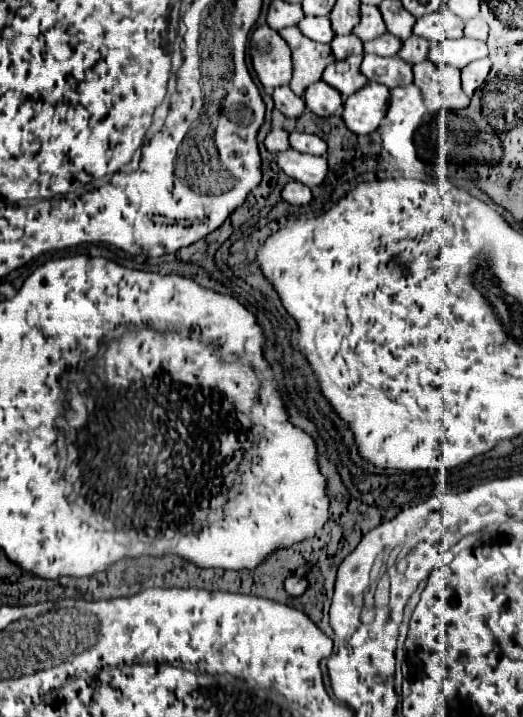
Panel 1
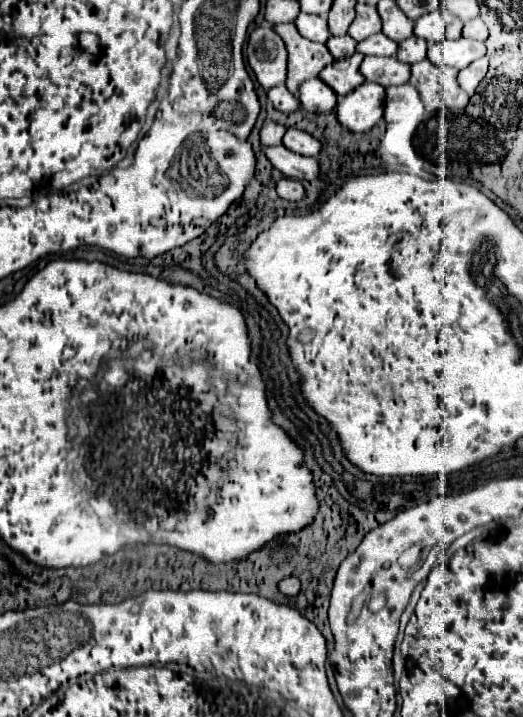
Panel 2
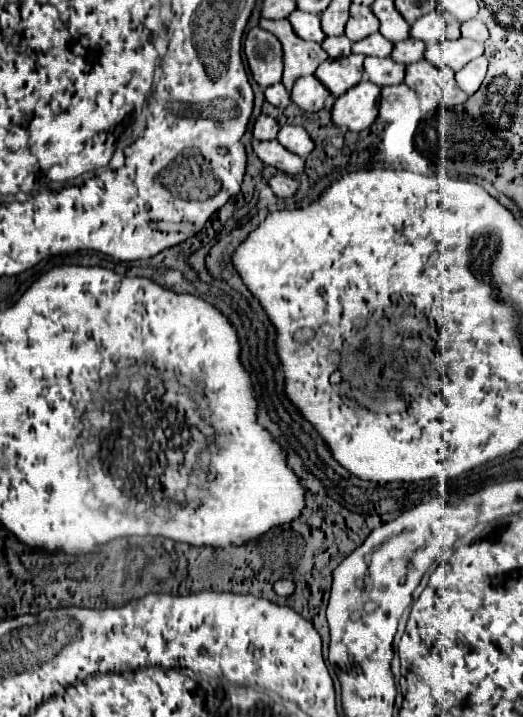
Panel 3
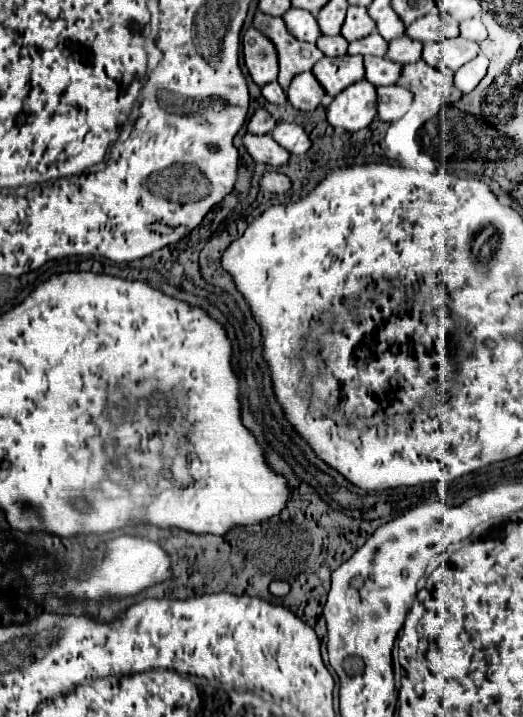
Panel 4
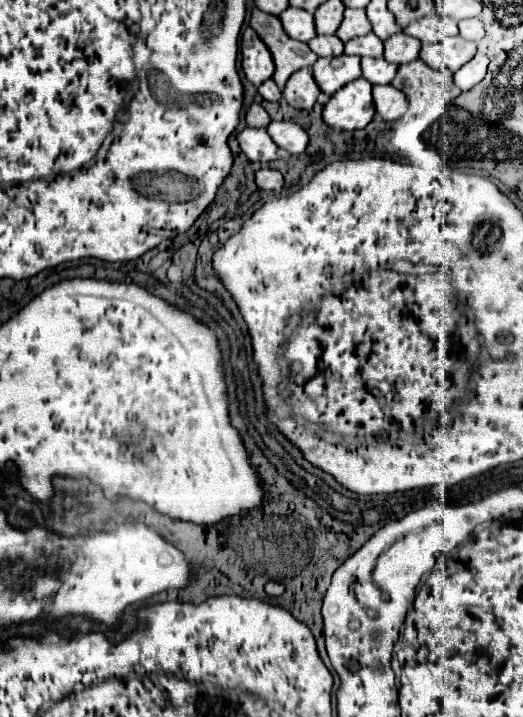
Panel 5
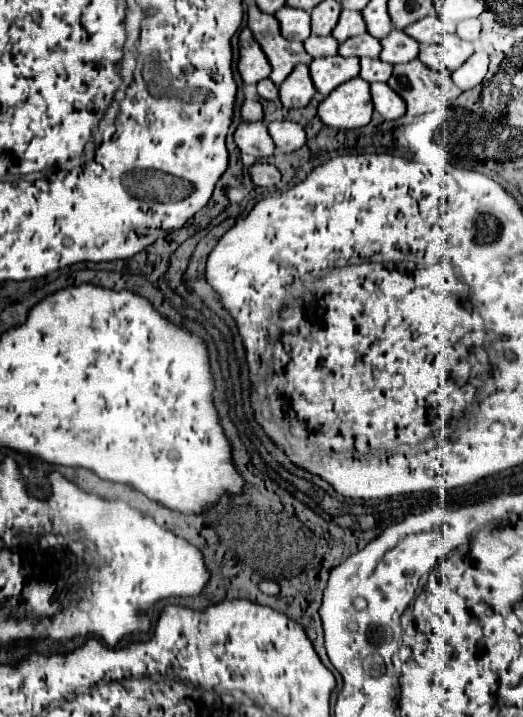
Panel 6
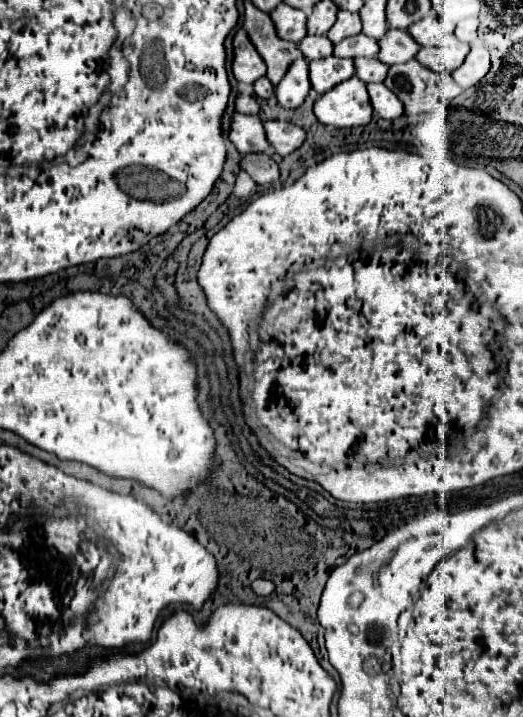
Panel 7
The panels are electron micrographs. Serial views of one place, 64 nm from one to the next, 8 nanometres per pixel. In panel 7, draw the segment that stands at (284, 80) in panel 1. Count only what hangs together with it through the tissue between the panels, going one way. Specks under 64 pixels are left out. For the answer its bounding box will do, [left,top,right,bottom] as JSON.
[232,28,266,84]

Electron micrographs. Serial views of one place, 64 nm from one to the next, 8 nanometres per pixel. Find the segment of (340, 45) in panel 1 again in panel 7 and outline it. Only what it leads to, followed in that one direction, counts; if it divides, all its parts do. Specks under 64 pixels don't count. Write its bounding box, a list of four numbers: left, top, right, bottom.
[298,36,332,60]

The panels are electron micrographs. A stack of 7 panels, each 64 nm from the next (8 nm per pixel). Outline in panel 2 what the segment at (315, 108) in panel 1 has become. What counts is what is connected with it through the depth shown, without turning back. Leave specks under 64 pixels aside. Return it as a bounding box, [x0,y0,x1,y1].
[298,78,336,112]

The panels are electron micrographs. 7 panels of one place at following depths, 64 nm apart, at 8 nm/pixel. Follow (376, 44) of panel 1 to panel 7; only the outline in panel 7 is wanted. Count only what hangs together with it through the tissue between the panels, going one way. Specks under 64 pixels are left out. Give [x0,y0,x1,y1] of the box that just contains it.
[334,34,378,58]

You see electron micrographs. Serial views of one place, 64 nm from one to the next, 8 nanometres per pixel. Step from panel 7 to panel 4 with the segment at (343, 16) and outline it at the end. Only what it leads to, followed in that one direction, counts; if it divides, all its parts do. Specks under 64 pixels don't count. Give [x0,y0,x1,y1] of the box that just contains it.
[340,6,376,42]

